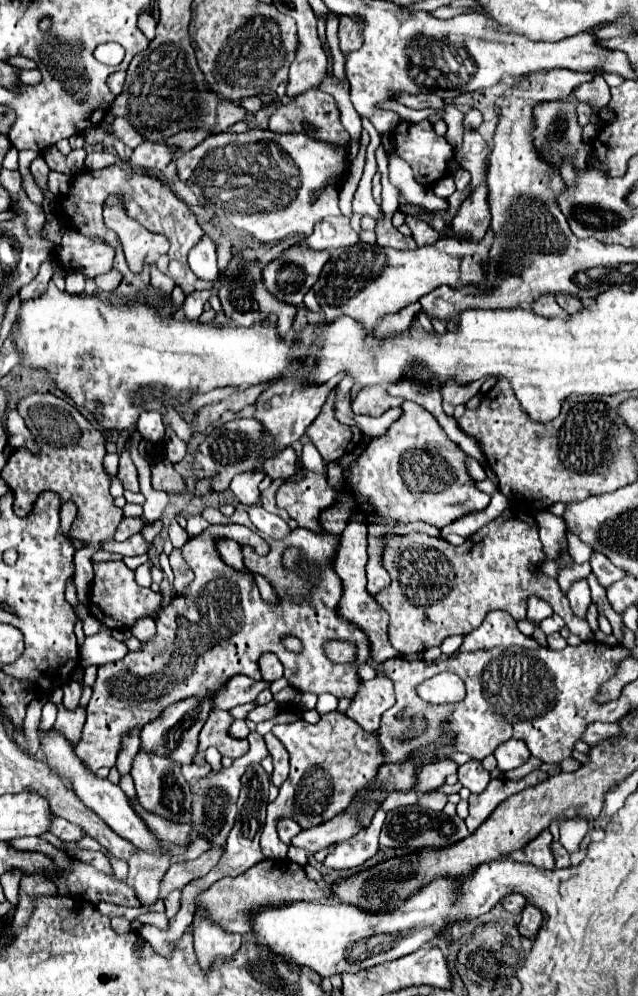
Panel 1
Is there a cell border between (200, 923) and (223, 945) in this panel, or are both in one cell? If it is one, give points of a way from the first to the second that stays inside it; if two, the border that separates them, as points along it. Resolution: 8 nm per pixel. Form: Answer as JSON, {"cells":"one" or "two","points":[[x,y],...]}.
{"cells":"one","points":[[212,935]]}

